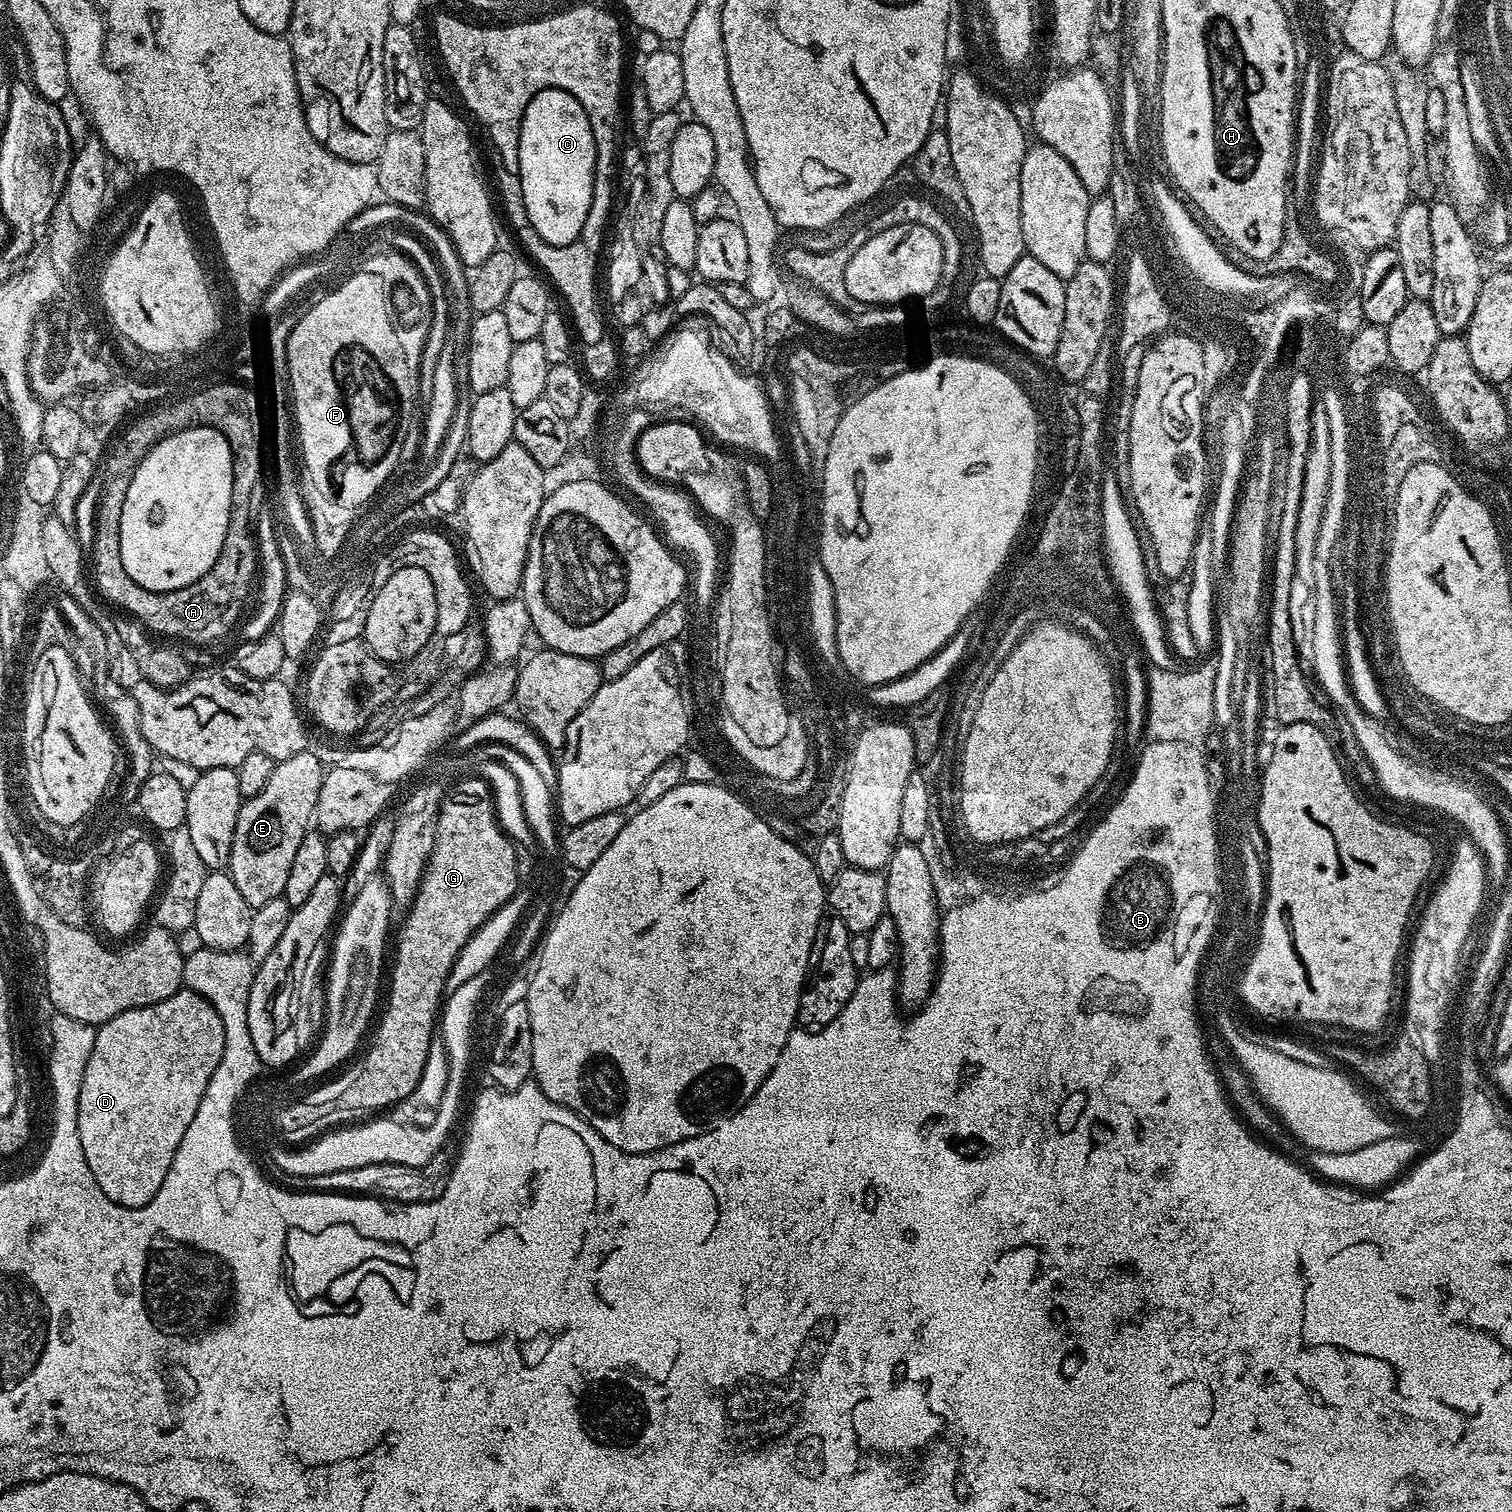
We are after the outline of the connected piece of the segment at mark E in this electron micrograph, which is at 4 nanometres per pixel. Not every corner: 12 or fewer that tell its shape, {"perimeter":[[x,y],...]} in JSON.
{"perimeter":[[279,761],[241,803],[226,871],[252,909],[283,896],[325,765]]}

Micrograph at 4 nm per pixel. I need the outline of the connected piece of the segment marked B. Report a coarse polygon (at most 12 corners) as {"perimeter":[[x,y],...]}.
{"perimeter":[[1132,860],[1100,900],[1100,940],[1144,952],[1176,924],[1164,864]]}

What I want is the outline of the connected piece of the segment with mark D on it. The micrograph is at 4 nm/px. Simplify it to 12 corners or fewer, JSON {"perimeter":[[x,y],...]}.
{"perimeter":[[175,992],[97,1027],[74,1136],[102,1194],[144,1208],[226,1034]]}

